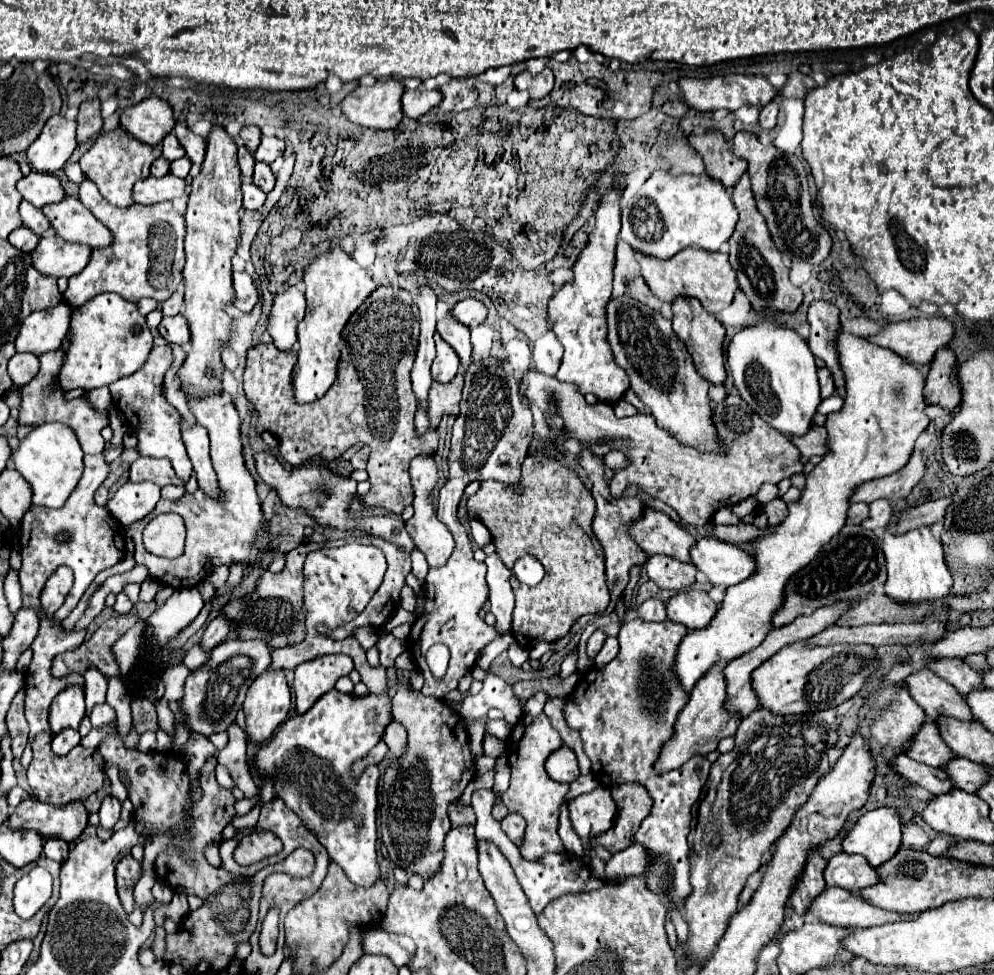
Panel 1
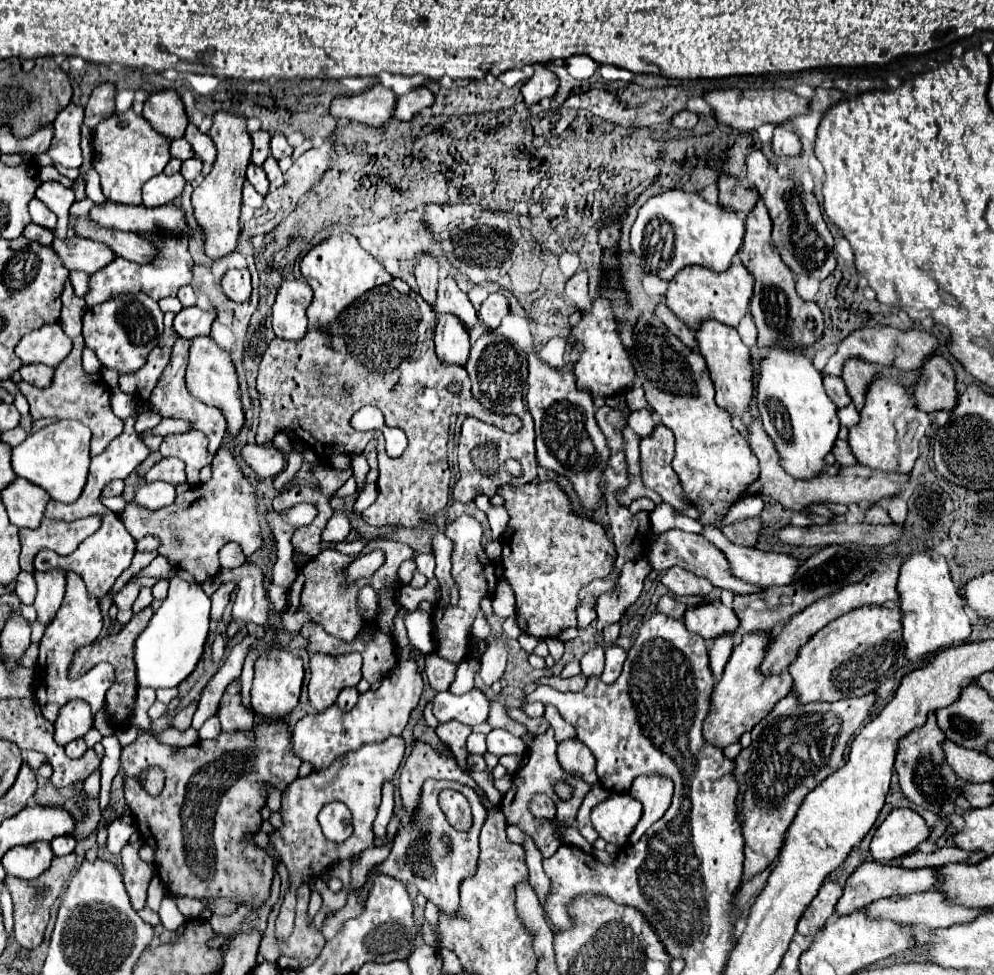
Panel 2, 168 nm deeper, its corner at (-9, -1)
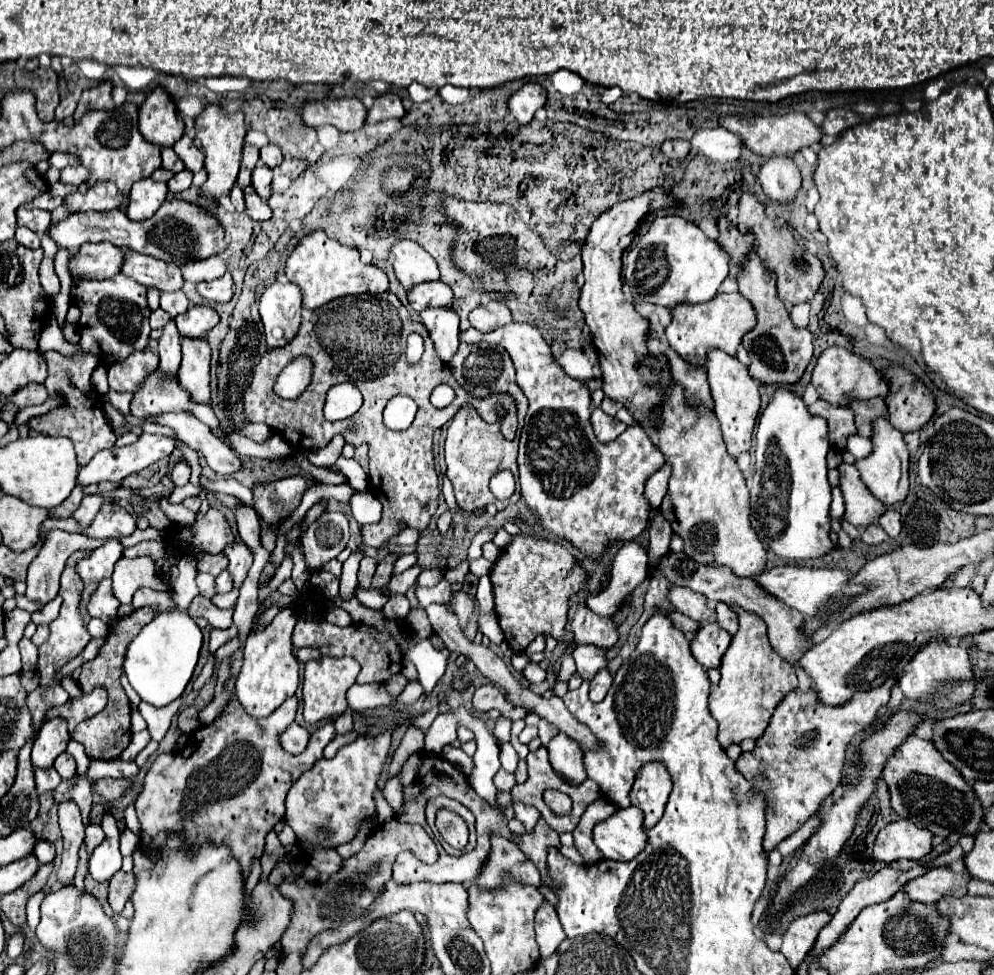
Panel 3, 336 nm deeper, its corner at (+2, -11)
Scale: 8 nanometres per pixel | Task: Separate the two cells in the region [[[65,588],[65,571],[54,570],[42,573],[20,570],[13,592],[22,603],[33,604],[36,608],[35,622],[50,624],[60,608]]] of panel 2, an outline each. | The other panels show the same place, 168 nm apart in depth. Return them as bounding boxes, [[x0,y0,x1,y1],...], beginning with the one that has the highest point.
[[13,570,37,604],[33,570,66,624]]

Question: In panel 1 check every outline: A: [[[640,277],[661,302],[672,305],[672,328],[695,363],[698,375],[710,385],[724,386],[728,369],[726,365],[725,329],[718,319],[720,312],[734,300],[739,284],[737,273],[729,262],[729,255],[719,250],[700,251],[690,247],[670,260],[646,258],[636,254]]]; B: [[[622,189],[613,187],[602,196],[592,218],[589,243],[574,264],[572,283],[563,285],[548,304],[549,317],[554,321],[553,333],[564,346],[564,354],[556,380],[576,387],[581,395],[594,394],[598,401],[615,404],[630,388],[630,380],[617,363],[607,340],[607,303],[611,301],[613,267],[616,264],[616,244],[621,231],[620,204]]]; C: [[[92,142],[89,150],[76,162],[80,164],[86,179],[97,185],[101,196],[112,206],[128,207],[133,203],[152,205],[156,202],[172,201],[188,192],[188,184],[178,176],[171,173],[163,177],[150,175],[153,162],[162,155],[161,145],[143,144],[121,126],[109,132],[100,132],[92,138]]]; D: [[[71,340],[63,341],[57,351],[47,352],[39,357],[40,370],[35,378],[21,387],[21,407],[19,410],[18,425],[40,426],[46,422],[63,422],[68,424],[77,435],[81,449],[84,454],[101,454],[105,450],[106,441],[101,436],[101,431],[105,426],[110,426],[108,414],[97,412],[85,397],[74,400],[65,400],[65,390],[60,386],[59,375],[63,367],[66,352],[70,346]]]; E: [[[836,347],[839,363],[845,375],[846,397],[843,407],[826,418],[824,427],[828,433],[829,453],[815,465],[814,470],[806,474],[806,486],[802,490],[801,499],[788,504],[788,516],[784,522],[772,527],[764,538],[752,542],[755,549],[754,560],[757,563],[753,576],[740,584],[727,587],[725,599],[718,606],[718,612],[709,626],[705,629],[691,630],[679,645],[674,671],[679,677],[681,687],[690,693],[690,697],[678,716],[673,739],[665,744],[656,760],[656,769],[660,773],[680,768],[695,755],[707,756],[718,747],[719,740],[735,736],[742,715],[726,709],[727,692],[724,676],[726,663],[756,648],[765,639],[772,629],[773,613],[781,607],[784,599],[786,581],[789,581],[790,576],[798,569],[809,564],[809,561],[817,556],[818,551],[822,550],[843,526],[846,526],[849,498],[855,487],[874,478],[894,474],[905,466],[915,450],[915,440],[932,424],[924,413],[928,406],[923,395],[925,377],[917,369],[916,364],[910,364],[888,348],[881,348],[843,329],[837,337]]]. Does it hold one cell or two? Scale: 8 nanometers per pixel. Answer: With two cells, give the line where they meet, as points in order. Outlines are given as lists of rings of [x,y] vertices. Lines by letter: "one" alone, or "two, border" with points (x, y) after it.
A: two, border (672, 304), (680, 296), (689, 296), (695, 298), (710, 314), (717, 317)
B: one
C: two, border (150, 175), (139, 179), (133, 185), (131, 195), (134, 202)
D: one
E: two, border (725, 663), (723, 661), (715, 663), (694, 684), (689, 692)

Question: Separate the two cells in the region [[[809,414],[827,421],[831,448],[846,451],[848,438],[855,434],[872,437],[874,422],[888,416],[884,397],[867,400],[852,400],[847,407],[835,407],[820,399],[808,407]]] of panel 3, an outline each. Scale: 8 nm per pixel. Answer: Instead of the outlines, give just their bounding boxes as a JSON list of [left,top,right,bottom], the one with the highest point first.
[[848,397,888,438],[808,399,857,452]]

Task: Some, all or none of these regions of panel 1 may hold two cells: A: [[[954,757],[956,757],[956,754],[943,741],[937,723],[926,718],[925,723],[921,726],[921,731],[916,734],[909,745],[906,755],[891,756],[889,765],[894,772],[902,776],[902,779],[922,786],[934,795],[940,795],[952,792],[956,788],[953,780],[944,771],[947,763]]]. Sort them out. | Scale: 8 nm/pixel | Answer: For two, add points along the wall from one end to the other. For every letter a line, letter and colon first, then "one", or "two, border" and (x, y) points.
A: two, border (905, 755), (933, 767), (943, 769)

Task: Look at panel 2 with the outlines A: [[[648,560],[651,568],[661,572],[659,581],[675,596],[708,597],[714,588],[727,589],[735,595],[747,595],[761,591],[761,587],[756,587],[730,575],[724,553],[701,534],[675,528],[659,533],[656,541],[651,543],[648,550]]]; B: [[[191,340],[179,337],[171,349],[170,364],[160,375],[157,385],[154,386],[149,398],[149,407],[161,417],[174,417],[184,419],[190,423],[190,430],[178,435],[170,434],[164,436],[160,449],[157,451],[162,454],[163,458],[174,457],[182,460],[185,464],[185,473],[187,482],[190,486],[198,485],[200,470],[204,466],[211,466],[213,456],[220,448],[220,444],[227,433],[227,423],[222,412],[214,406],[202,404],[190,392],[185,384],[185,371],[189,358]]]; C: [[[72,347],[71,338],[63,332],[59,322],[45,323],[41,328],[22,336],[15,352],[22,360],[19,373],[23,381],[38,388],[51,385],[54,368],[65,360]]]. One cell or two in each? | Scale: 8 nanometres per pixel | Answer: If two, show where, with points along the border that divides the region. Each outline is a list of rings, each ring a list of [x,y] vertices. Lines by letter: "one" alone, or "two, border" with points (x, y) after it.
A: two, border (661, 573), (673, 564), (677, 564), (699, 576), (703, 576), (715, 587)
B: two, border (190, 430), (199, 430), (206, 437), (206, 450), (212, 456)
C: two, border (23, 364), (45, 363), (53, 368)

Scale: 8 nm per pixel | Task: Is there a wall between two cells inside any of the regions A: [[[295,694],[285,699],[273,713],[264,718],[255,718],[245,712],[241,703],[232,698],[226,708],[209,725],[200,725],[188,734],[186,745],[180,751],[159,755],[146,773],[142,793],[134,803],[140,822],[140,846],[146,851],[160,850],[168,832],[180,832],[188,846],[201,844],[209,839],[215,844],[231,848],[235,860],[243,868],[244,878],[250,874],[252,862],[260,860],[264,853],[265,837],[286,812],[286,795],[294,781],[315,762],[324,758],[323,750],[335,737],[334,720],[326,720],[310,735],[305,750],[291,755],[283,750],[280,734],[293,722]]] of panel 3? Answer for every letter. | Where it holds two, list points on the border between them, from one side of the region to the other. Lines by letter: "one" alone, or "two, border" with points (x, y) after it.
A: one

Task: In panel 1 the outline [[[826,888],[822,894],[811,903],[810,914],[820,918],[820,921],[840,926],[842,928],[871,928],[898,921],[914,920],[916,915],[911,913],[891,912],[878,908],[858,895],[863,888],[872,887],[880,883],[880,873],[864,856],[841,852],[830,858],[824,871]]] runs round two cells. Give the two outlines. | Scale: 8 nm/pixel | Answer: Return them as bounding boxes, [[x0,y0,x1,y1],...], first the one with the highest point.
[[824,852,880,893],[808,887,916,929]]

